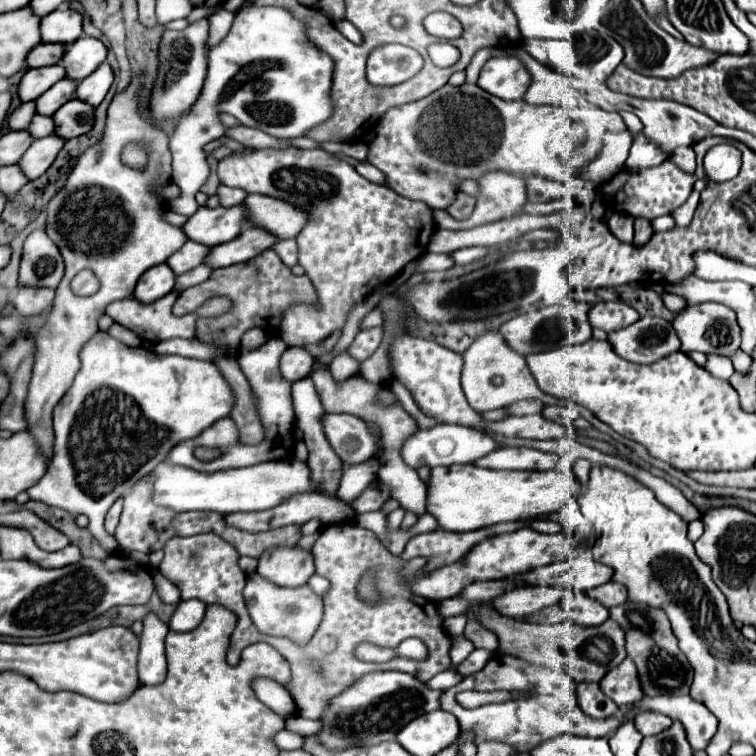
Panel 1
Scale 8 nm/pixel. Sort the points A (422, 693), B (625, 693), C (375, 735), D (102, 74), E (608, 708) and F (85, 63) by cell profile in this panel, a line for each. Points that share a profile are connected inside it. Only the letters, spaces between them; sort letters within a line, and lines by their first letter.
A C
B
D
E
F

